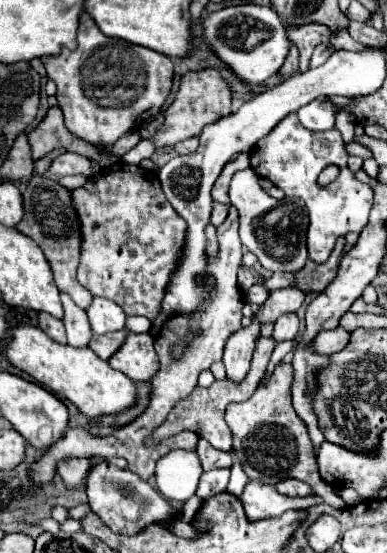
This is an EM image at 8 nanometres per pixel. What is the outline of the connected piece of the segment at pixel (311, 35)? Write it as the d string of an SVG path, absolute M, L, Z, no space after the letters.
M302 24L298 28L290 28L288 32L288 38L292 40L292 44L298 46L300 50L300 72L306 72L310 70L310 56L316 48L316 44L322 44L322 42L328 42L330 38L330 28L328 26L322 26L322 24Z

